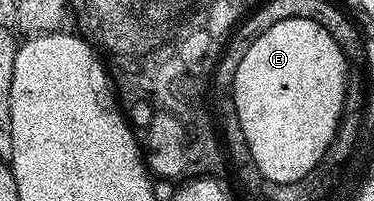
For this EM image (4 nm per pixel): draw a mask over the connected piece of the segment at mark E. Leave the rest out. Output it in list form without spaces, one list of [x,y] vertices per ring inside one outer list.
[[[284,19],[264,31],[244,51],[244,59],[233,66],[234,105],[232,111],[240,119],[254,168],[262,173],[263,182],[296,183],[323,164],[326,149],[332,144],[342,115],[348,84],[343,46],[329,29],[312,19]]]

